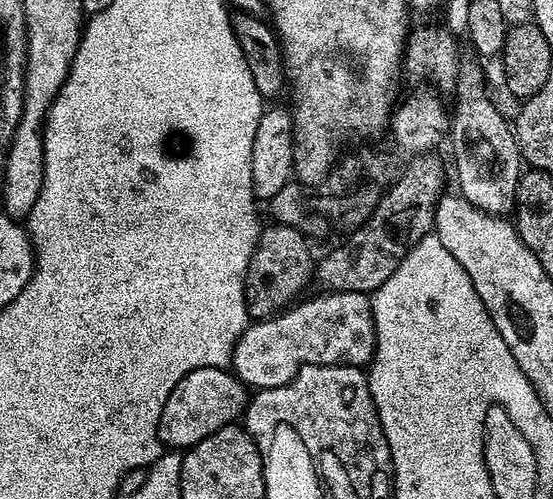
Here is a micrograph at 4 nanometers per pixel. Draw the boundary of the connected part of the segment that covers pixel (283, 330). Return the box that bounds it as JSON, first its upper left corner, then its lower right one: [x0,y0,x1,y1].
[231,290,375,391]

